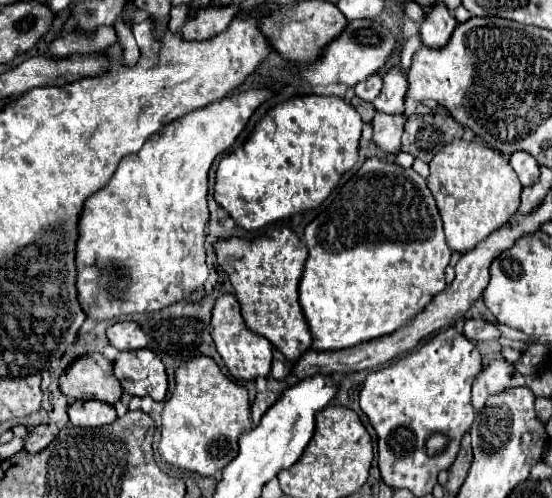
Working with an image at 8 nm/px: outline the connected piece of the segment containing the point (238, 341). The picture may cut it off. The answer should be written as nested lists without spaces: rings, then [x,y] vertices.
[[[222,294],[214,304],[214,310],[212,310],[212,340],[216,344],[218,354],[222,356],[224,364],[226,364],[226,368],[230,370],[230,374],[234,378],[248,382],[248,380],[254,380],[258,376],[264,376],[264,378],[270,376],[272,344],[266,338],[248,330],[248,326],[242,320],[240,304],[234,298],[234,294]]]

